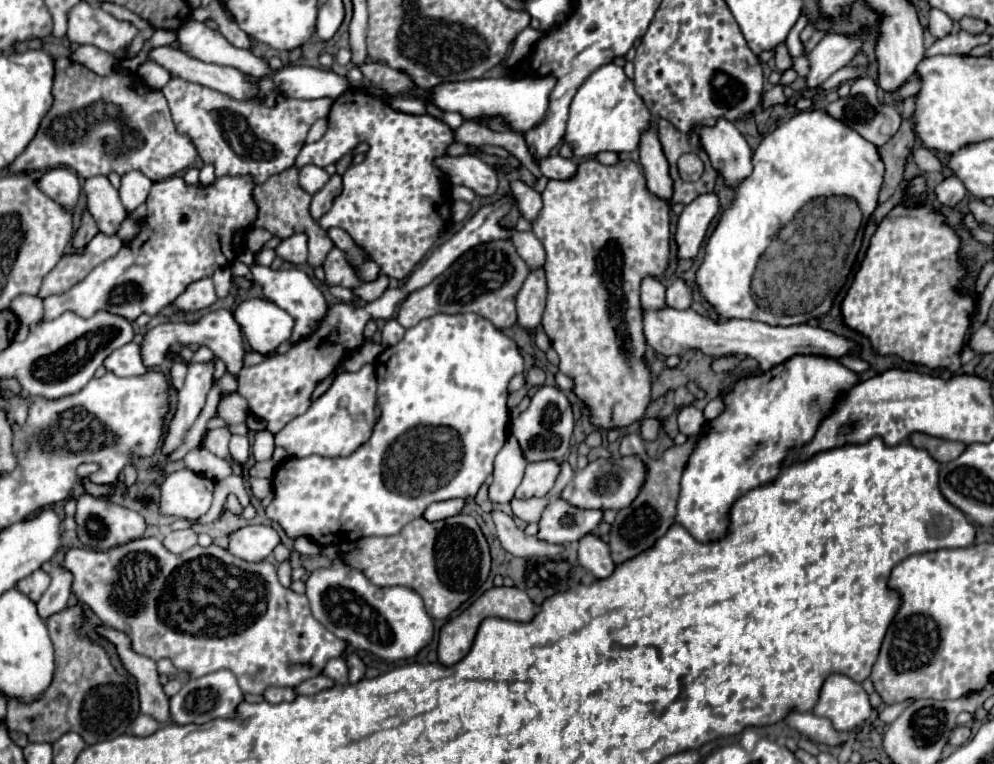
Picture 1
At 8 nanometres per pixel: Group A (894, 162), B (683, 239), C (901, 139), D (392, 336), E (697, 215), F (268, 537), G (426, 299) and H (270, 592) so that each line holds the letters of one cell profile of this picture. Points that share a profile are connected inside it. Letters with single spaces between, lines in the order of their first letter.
A C
B E
D
F
G
H

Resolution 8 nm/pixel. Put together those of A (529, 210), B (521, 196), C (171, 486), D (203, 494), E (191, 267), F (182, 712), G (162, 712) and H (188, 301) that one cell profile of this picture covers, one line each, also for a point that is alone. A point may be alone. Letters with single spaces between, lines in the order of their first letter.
A B
C D
E
F
G
H

